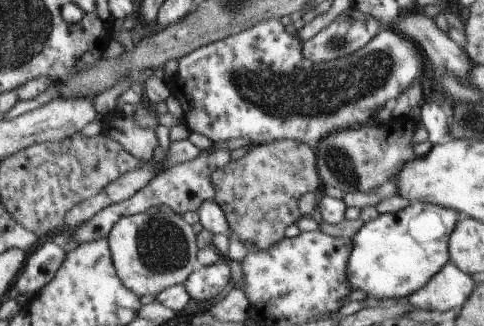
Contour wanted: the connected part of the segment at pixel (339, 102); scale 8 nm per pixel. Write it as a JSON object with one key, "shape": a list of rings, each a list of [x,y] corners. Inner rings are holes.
{"shape":[[[272,19],[186,54],[180,59],[180,66],[177,72],[168,80],[168,85],[173,92],[172,95],[180,100],[184,112],[184,124],[188,130],[206,135],[213,143],[220,143],[222,140],[226,142],[226,140],[232,140],[232,138],[244,138],[246,136],[250,138],[251,146],[254,144],[270,144],[279,140],[295,140],[315,147],[330,133],[336,133],[340,129],[357,129],[359,126],[373,122],[376,114],[386,106],[389,100],[397,99],[405,90],[411,87],[410,84],[416,83],[416,78],[420,79],[422,68],[424,68],[424,56],[420,54],[420,48],[412,40],[406,40],[404,36],[392,32],[391,28],[380,31],[362,50],[356,51],[352,56],[317,63],[305,55],[303,42],[297,34],[288,34],[288,30],[282,22],[278,19]]]}

